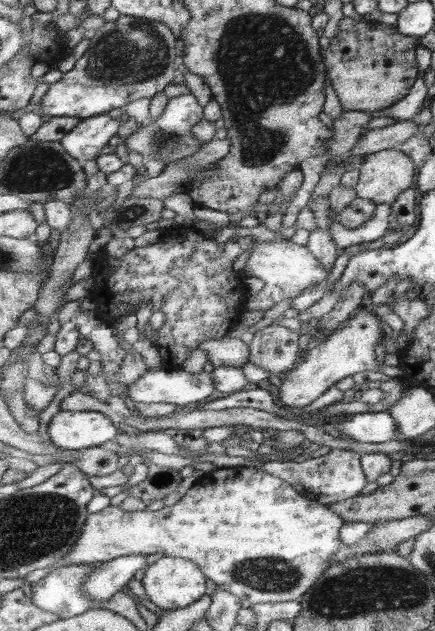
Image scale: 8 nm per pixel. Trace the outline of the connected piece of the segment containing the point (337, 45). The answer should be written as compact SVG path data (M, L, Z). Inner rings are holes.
M362 19L348 32L337 28L336 36L324 55L328 78L342 109L368 113L381 111L403 100L419 78L415 50L415 37L403 35L396 27L381 22Z

